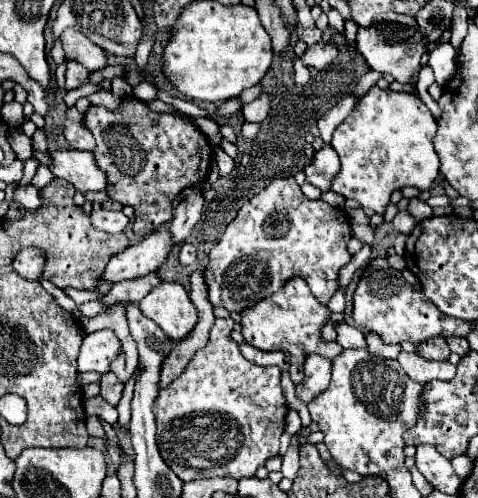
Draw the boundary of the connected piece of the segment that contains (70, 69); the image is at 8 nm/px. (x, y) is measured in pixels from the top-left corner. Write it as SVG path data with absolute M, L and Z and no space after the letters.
M67 61L67 71L65 71L65 89L77 89L83 85L83 81L87 79L89 71L75 61Z

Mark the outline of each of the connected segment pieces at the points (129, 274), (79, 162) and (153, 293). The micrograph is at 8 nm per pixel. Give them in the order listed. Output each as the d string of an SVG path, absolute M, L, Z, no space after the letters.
M153 231L141 243L111 257L101 279L107 283L119 283L145 277L157 271L163 265L163 259L167 259L167 231Z
M51 151L51 173L55 177L61 177L69 181L77 191L105 191L107 179L105 175L95 167L93 155L87 155L87 151Z
M159 283L139 301L139 309L175 341L185 339L197 323L197 309L179 283Z

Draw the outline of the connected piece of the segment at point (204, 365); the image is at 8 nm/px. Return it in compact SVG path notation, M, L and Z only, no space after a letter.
M231 317L215 319L207 345L191 357L191 363L171 387L159 391L155 401L159 451L181 481L203 477L253 477L269 457L279 453L279 437L287 415L287 403L281 393L281 369L249 363L241 355L239 345L231 339L234 324Z

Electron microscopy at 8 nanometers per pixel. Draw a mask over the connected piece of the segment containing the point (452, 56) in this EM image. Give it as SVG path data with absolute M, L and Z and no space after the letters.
M441 43L429 53L429 67L435 71L435 81L439 87L451 79L457 71L457 49L451 43Z

